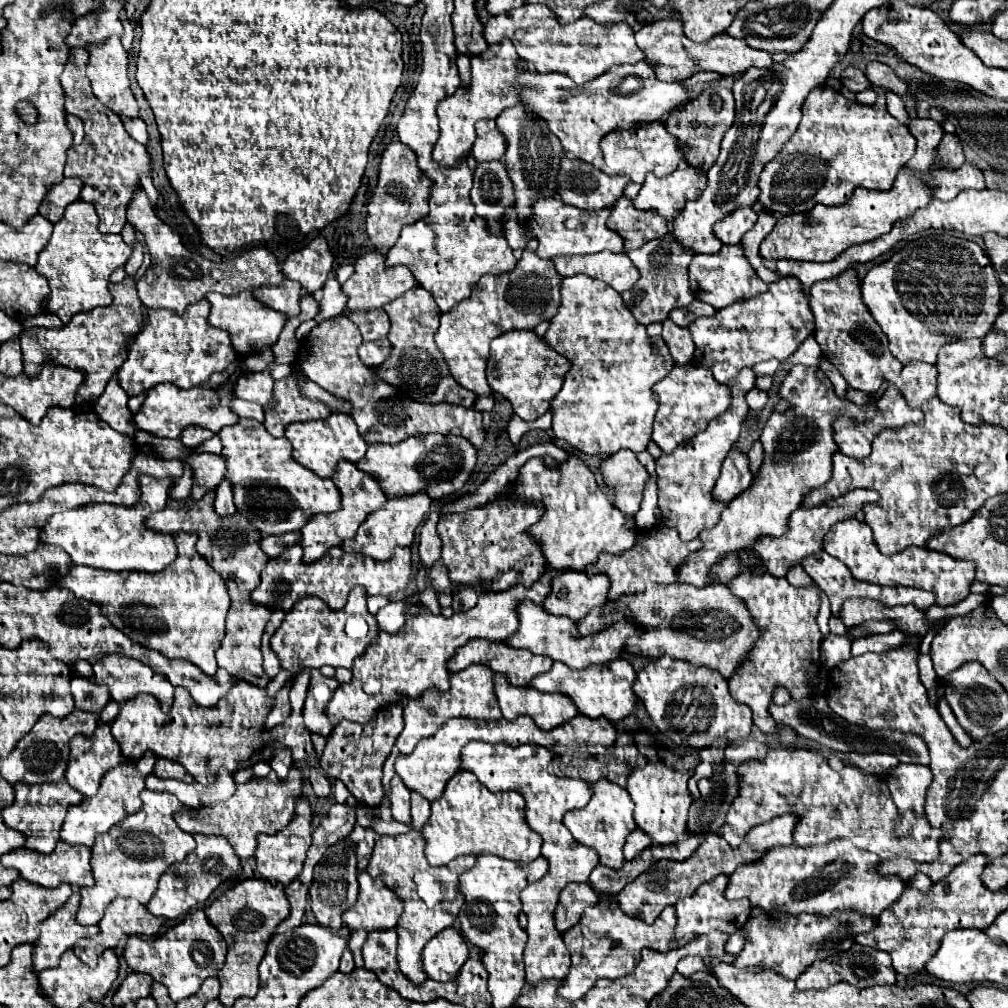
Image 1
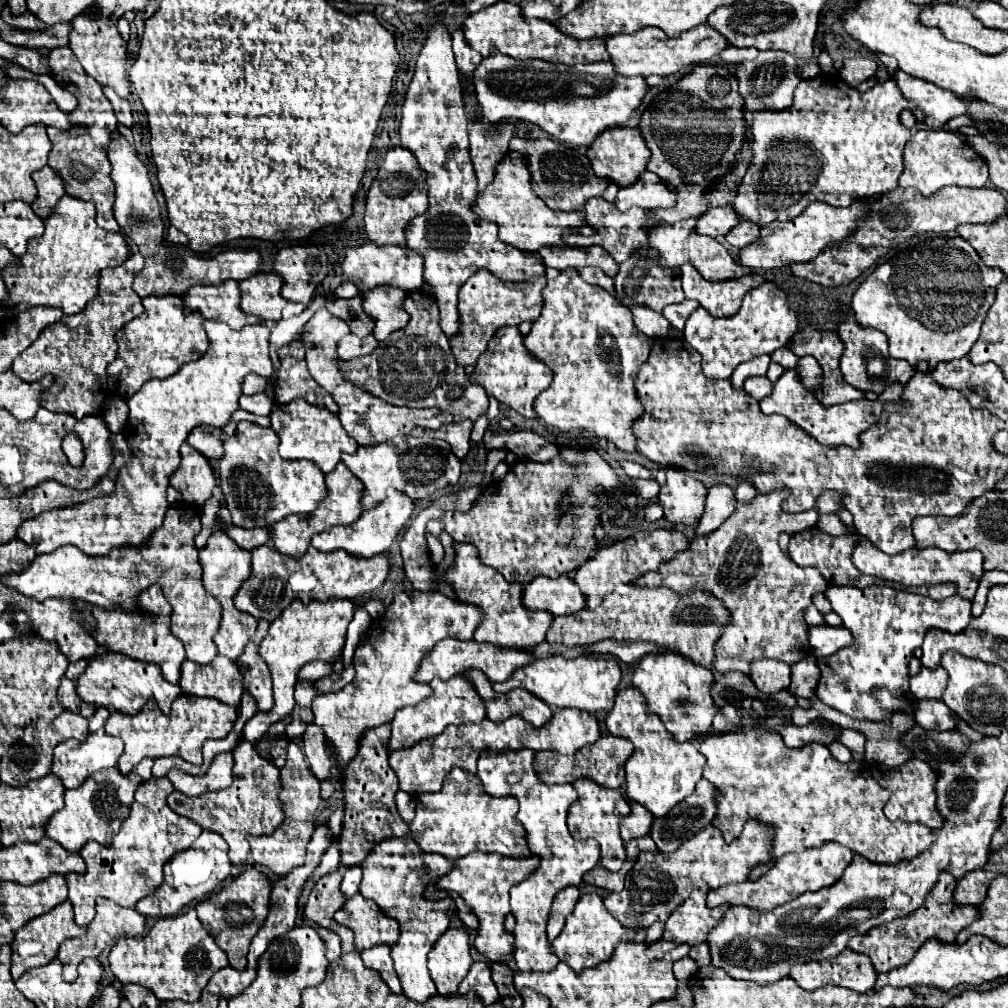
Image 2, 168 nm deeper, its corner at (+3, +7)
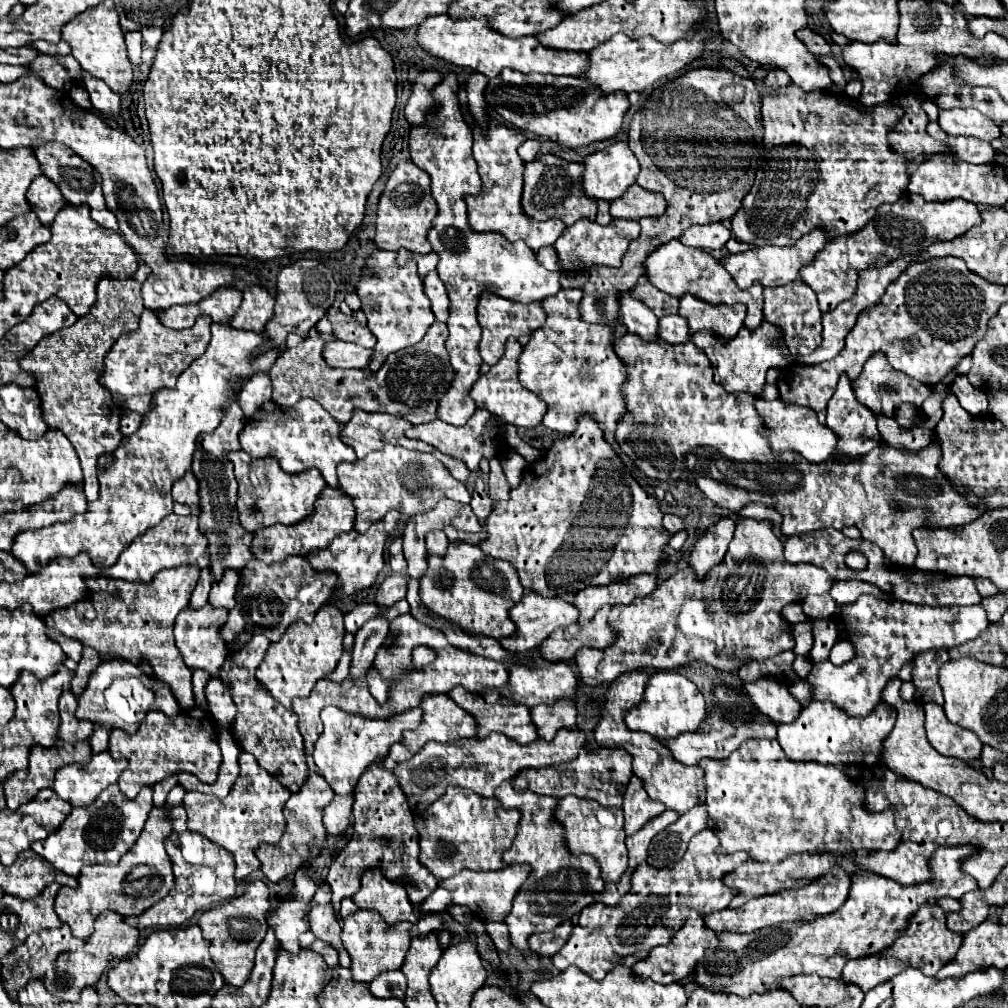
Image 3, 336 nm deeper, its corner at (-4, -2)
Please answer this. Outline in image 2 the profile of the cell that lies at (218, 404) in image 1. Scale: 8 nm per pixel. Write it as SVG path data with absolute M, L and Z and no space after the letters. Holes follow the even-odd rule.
M205 320L203 326L209 334L211 348L197 362L189 362L189 366L183 366L171 378L145 382L145 386L127 400L129 422L123 434L129 438L133 458L119 470L115 492L83 504L47 510L21 524L17 536L35 546L37 554L53 552L67 544L77 546L89 556L105 556L115 548L141 550L165 518L169 508L169 478L179 468L179 446L189 432L201 424L223 428L239 408L237 400L241 396L243 378L249 372L271 376L269 328L265 324L231 330L221 322Z

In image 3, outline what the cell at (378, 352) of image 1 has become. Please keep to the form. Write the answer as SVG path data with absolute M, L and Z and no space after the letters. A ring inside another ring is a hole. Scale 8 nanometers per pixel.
M330 341L324 345L324 359L330 367L336 369L364 369L370 357L372 349L364 349L346 341Z

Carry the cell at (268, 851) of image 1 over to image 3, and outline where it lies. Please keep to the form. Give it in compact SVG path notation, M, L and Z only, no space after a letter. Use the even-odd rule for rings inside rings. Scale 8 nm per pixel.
M316 773L308 777L308 783L304 783L304 787L298 793L290 795L284 807L286 831L282 839L276 845L260 845L256 849L256 857L262 863L262 873L270 881L278 883L280 879L292 875L296 869L300 869L308 861L308 855L312 855L312 851L308 851L308 847L312 847L312 839L324 839L324 827L320 827L320 815L322 815L322 809L332 801L332 797L334 797L334 791Z

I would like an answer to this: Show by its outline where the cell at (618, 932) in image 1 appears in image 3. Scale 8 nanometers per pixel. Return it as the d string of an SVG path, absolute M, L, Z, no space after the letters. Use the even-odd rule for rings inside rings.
M576 925L566 945L552 957L552 963L558 971L574 965L580 971L588 973L592 979L600 981L604 975L616 967L620 959L614 955L612 947L608 947L608 939L600 933L584 931L584 927Z

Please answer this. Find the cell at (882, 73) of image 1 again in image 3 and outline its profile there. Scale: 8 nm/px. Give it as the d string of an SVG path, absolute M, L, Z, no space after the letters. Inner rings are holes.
M952 109L952 111L940 111L938 125L948 135L966 135L966 137L978 137L982 141L994 141L1000 137L1000 127L990 121L986 115L982 115L976 109Z

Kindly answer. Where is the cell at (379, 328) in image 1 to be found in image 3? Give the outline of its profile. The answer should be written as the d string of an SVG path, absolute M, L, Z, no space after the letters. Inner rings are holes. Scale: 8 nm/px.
M354 311L352 315L336 313L334 317L330 317L330 323L332 323L332 333L340 341L350 341L366 349L372 349L376 343L376 337L368 331L362 311Z

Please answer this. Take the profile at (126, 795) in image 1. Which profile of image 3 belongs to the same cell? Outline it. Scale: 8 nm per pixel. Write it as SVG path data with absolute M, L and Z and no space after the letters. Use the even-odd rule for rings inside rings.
M112 785L102 791L100 799L96 799L92 807L74 807L56 833L44 841L32 843L30 849L46 859L56 871L62 871L70 877L76 877L82 865L116 865L120 857L136 843L150 809L152 787L144 787L144 791L140 791L140 795L130 801L120 795L116 785Z

